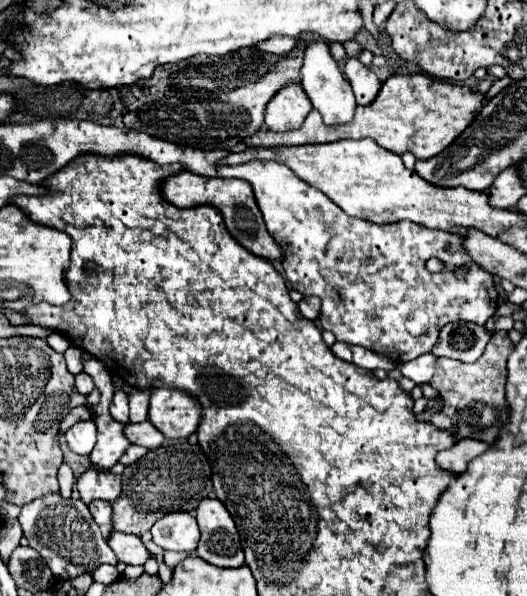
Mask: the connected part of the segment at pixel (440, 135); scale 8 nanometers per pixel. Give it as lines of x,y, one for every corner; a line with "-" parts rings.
391,75
381,91
379,97
367,105
357,107
357,113
351,123
345,125
333,125
327,127
319,113
313,109
305,123
297,131
287,133
275,133
275,131
259,131
251,139
247,139
247,145
253,147
287,147
287,145
315,145
315,143
333,143
341,139
373,139
379,147
403,155
405,151
413,151
417,159
431,159
439,155
467,125
475,119
475,113
483,109
485,93
477,93
469,89
467,85
457,85
445,79
429,77
429,75

